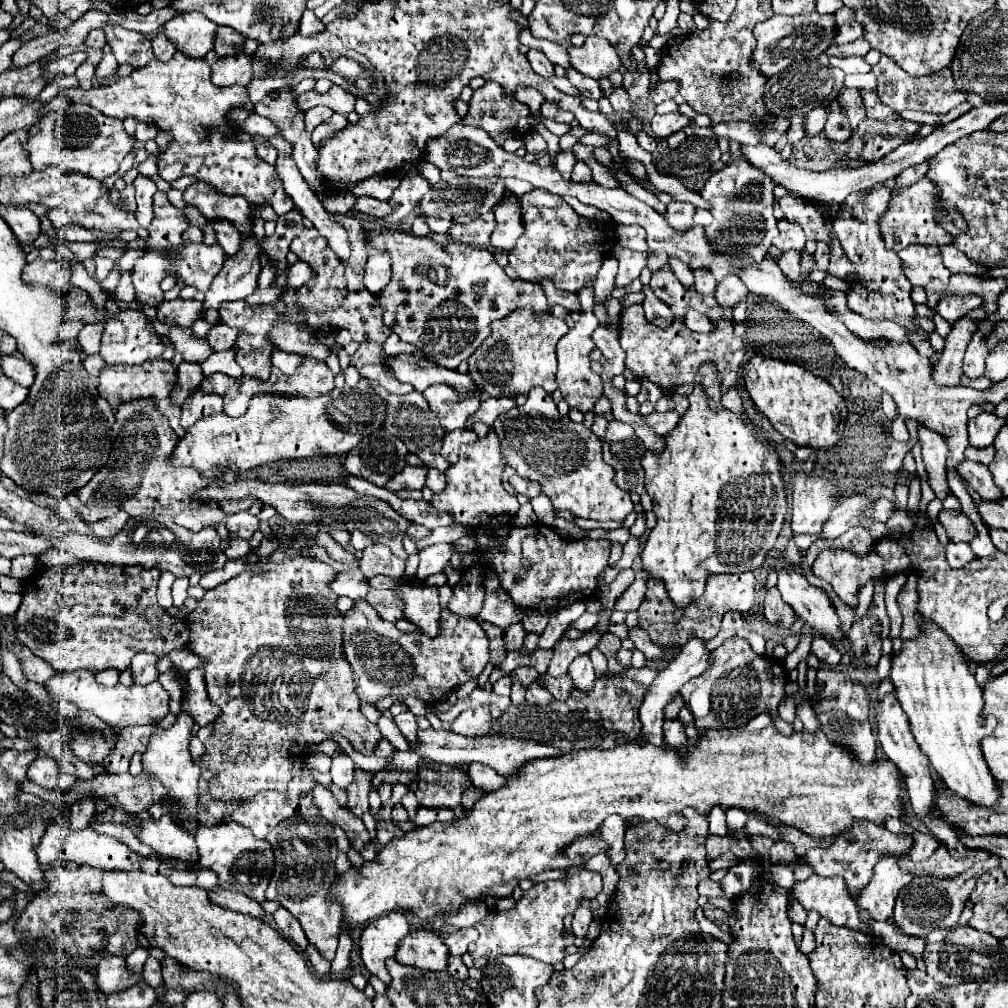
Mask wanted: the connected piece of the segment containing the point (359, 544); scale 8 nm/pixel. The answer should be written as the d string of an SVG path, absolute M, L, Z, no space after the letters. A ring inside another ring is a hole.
M351 531L351 545L353 545L355 549L363 551L365 547L373 545L373 539L371 539L371 537L367 537L367 535L365 535L365 533L361 533L361 531Z

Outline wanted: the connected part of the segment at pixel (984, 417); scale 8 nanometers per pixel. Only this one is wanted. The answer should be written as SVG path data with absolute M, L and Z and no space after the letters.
M981 413L975 419L969 419L969 445L971 447L989 447L1001 429L1005 419L995 413Z

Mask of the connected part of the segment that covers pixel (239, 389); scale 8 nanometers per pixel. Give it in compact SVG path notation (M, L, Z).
M216 372L204 379L201 389L207 393L217 393L225 403L225 413L229 417L239 417L247 411L253 395L262 392L262 381L246 381L246 375L239 378Z

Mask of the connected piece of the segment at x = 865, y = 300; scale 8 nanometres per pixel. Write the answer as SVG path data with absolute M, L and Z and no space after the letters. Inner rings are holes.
M885 185L871 187L867 199L863 199L851 209L841 211L835 217L833 231L847 259L855 267L857 279L845 277L845 283L849 285L849 289L845 291L849 309L869 319L891 319L901 325L909 325L909 317L915 313L915 303L911 299L911 283L901 269L899 255L895 251L885 249L885 243L881 239L881 229L879 229L879 219L887 211L889 199L891 199L891 191Z

